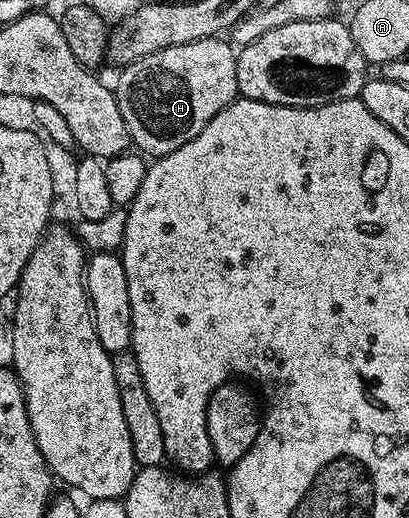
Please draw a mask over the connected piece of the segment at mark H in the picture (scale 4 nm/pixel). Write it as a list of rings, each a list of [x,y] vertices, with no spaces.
[[[216,36],[177,43],[120,67],[121,75],[117,78],[117,86],[115,85],[119,112],[123,112],[123,124],[127,124],[130,143],[142,155],[160,156],[175,152],[175,148],[199,136],[199,132],[207,128],[209,121],[238,97],[237,54],[234,47],[223,39],[224,37]]]

